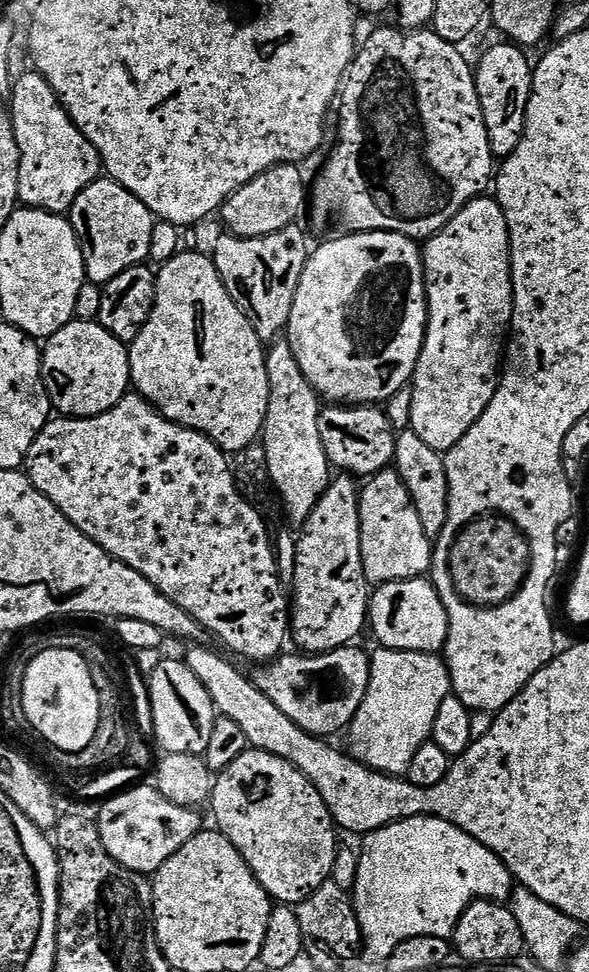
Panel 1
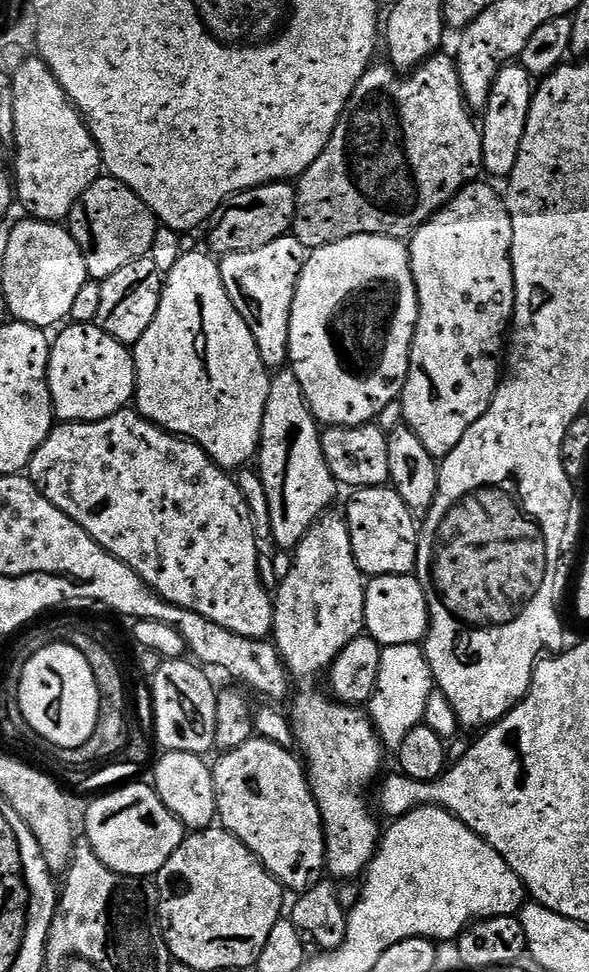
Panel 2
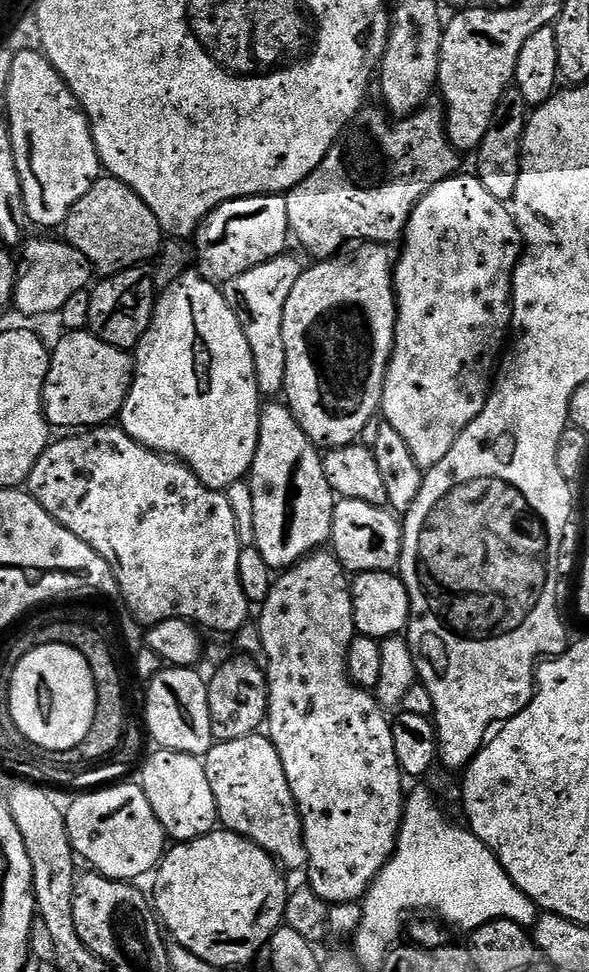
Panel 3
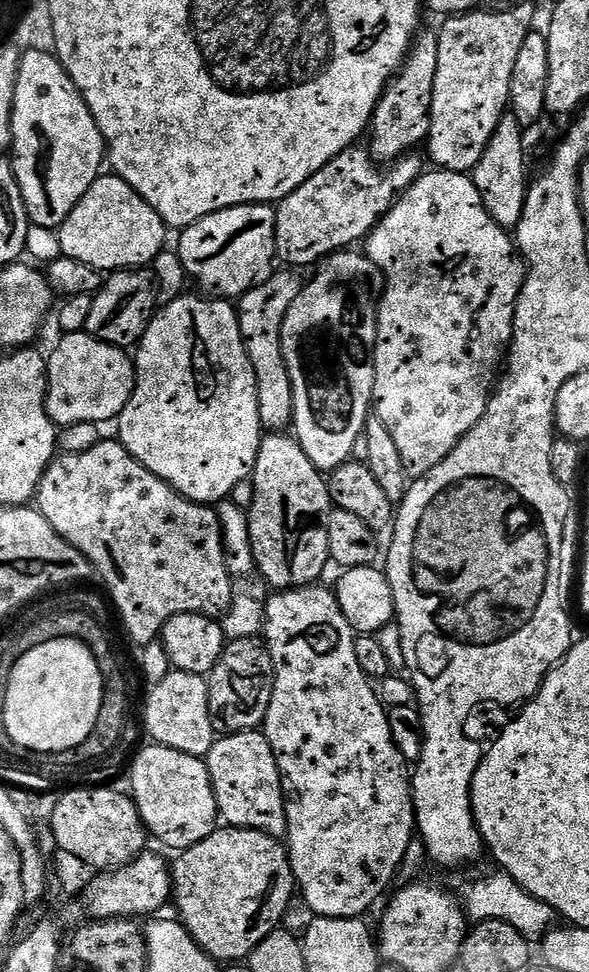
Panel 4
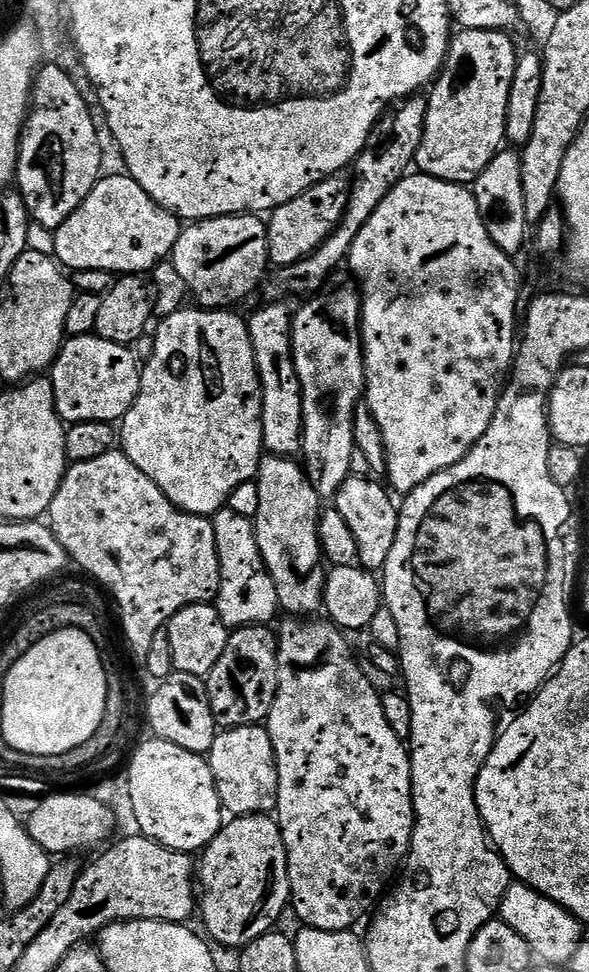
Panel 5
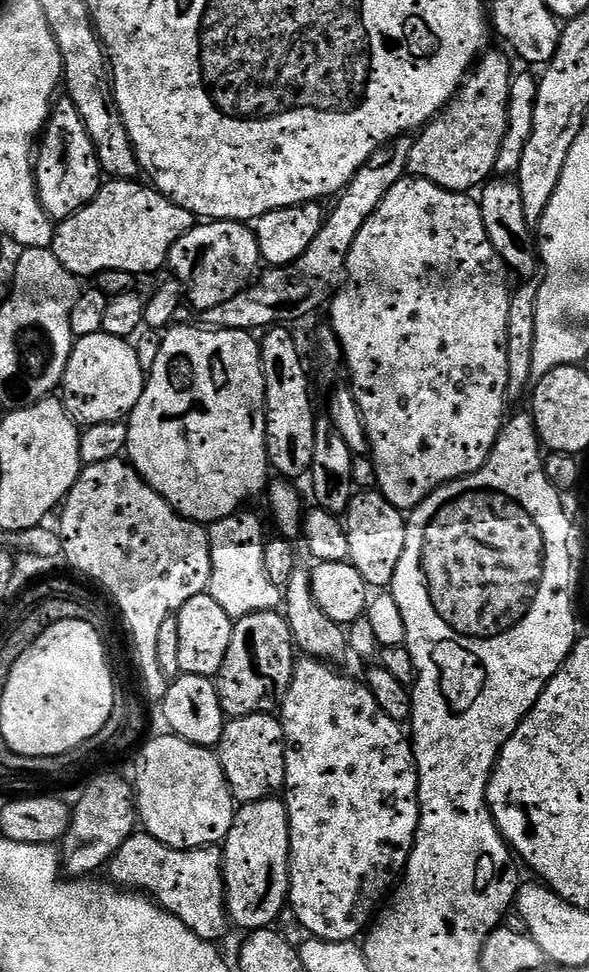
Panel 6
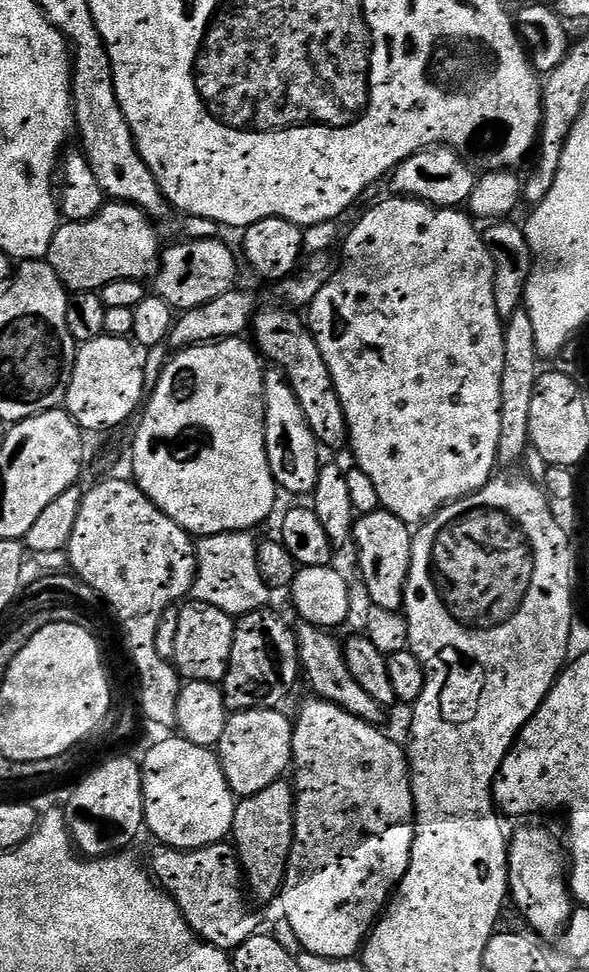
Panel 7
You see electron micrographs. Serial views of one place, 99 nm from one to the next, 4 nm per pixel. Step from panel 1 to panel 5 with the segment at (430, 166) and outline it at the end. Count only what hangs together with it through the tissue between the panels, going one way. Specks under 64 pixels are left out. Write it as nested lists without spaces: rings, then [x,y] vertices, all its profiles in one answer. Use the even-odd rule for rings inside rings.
[[[339,175],[329,176],[306,190],[298,198],[278,206],[267,217],[268,225],[268,259],[273,265],[287,266],[305,260],[316,251],[322,242],[336,231],[344,212],[348,208],[349,181]]]

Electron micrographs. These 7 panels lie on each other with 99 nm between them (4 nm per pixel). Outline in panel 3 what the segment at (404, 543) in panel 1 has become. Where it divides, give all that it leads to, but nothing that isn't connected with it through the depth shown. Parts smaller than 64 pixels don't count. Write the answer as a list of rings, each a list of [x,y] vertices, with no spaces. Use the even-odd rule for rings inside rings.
[[[340,498],[334,506],[330,551],[349,574],[395,573],[405,555],[402,550],[404,528],[401,517],[387,506]]]

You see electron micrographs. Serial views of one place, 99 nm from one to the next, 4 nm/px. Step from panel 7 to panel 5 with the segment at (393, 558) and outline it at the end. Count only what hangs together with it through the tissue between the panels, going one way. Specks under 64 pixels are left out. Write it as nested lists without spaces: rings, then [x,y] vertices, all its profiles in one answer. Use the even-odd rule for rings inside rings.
[[[358,476],[349,477],[339,488],[334,507],[354,534],[359,565],[371,572],[381,571],[392,550],[399,520],[399,507],[391,493],[376,482]]]

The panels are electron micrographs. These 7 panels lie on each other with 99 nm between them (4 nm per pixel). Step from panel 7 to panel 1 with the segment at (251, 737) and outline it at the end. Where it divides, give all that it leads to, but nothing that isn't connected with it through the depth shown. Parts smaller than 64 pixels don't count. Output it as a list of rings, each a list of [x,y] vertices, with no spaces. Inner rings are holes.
[[[249,747],[248,751],[242,753],[238,758],[234,758],[234,762],[230,762],[230,766],[226,766],[215,777],[212,785],[211,808],[212,816],[216,819],[215,827],[236,847],[238,854],[242,854],[242,858],[248,863],[254,874],[254,878],[258,878],[260,885],[267,890],[268,895],[272,897],[277,905],[295,906],[301,904],[306,898],[310,898],[310,894],[314,894],[314,890],[318,890],[318,886],[325,884],[333,875],[332,867],[336,864],[336,835],[338,835],[336,822],[332,819],[326,802],[322,802],[322,794],[318,794],[316,787],[290,762],[286,762],[269,752]]]

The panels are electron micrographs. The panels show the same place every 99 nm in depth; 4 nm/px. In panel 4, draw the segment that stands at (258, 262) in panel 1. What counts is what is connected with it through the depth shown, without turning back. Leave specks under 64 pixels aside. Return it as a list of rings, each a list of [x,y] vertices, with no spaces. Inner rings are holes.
[[[277,271],[260,284],[255,284],[238,300],[240,333],[245,340],[250,366],[254,366],[254,378],[258,382],[258,418],[261,429],[268,434],[283,433],[293,427],[294,390],[290,382],[290,370],[282,354],[282,322],[290,306],[294,306],[294,298],[298,298],[302,280],[292,273],[295,271],[284,271],[288,272]]]

